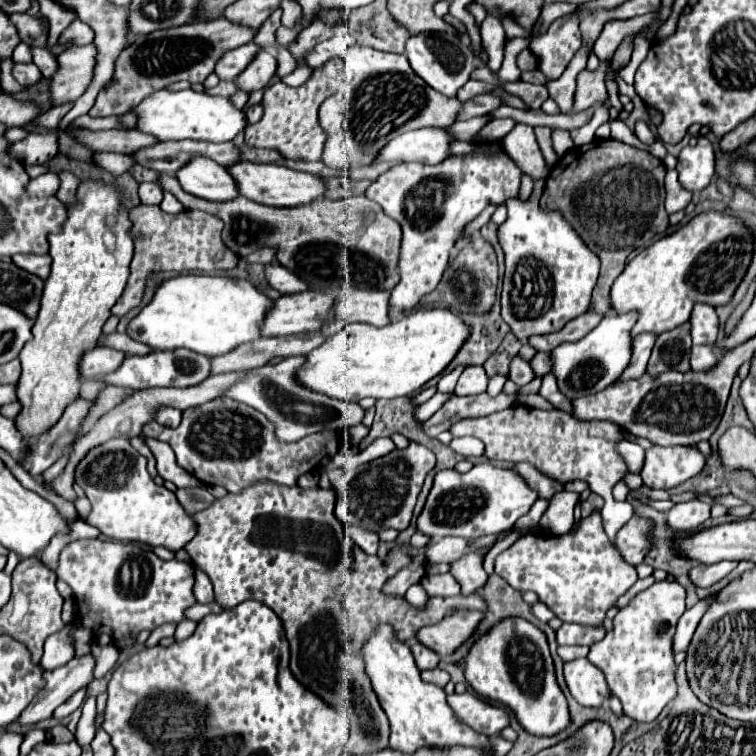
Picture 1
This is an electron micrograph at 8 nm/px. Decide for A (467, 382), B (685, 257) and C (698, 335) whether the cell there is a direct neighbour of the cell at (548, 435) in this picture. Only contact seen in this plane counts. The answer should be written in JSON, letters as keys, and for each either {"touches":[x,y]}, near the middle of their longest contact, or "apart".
{"A":"apart","B":"apart","C":"apart"}

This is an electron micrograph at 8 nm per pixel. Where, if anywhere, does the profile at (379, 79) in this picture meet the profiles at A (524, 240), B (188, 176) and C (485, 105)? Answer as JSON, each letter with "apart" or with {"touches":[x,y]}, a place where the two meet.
{"A":"apart","B":"apart","C":{"touches":[459,111]}}

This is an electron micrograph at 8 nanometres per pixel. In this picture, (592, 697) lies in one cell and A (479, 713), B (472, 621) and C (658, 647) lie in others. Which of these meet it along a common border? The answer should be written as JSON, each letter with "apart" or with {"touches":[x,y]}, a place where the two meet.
{"A":"apart","B":"apart","C":{"touches":[601,671]}}

